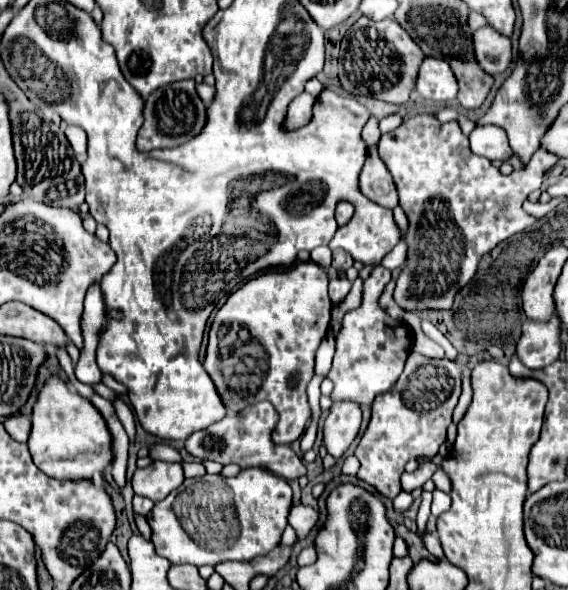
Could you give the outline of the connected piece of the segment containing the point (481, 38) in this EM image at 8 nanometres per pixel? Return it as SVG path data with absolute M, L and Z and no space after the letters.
M486 25L474 31L472 43L474 43L476 63L484 67L486 73L498 75L508 67L510 55L512 55L512 43L508 37L500 35L496 29Z

